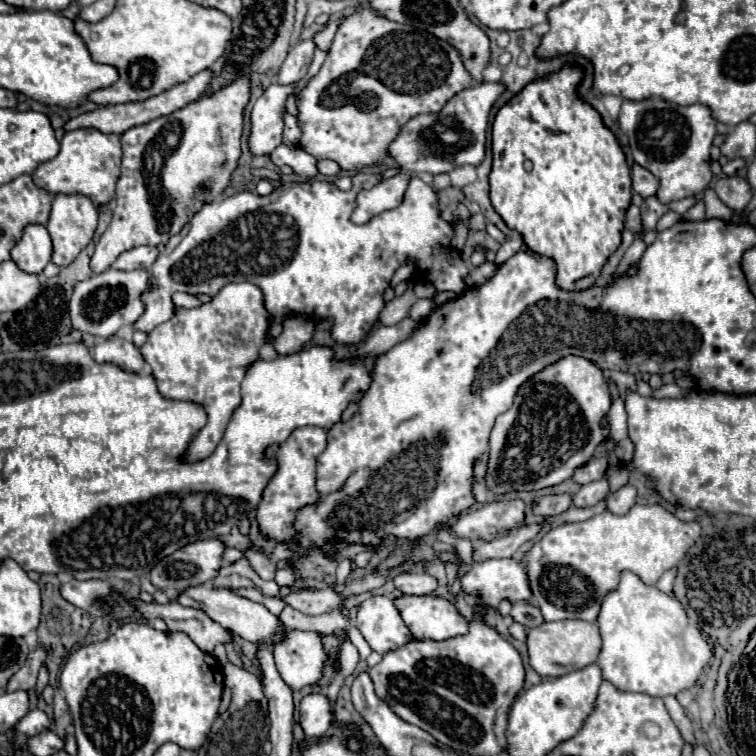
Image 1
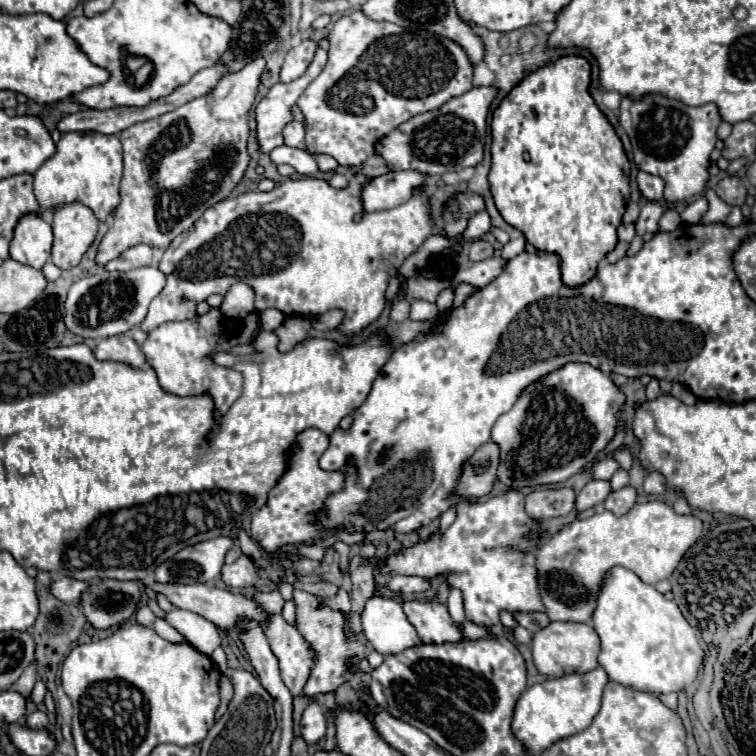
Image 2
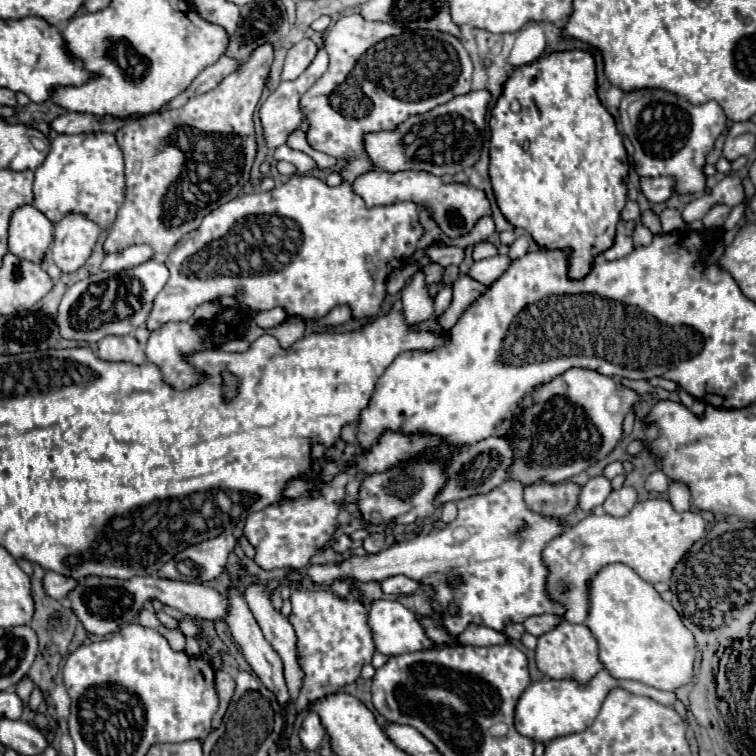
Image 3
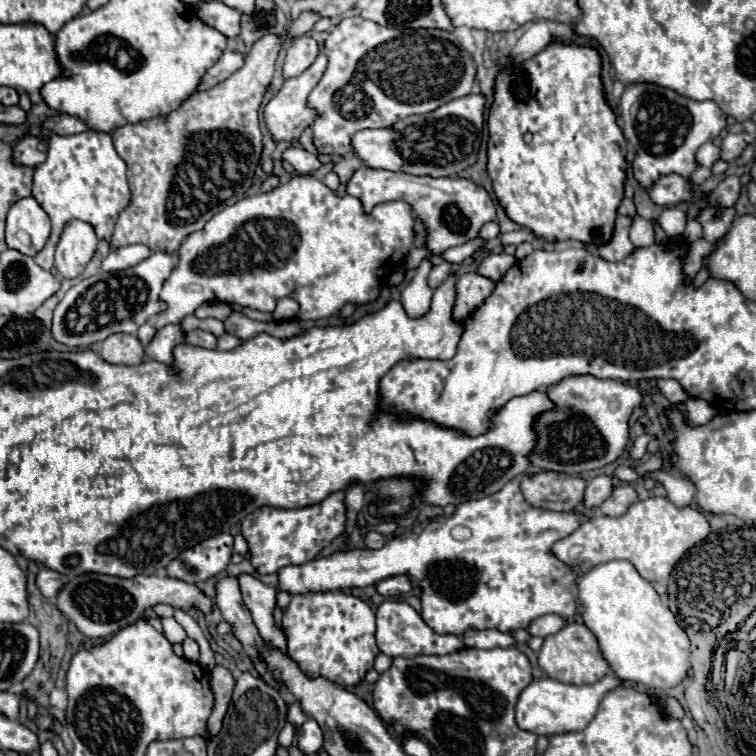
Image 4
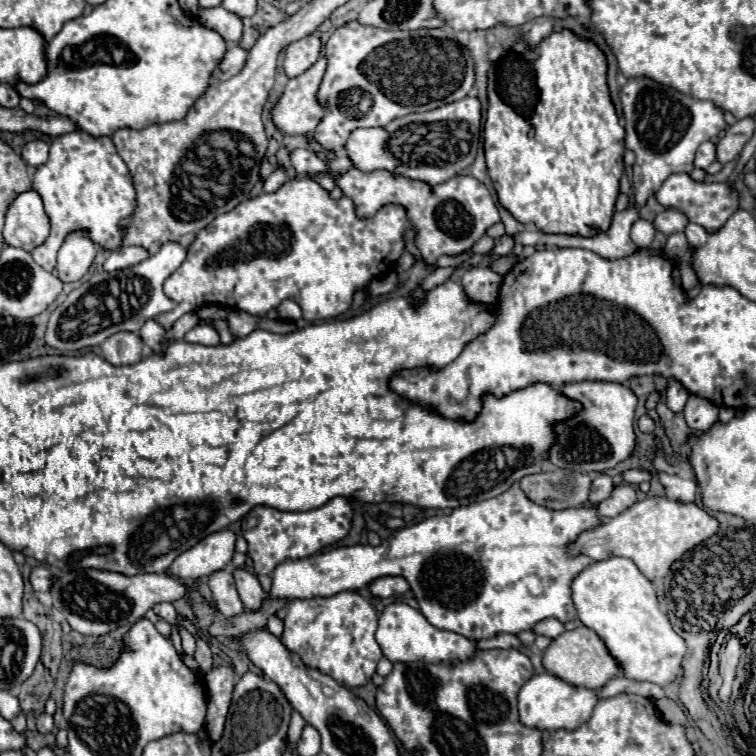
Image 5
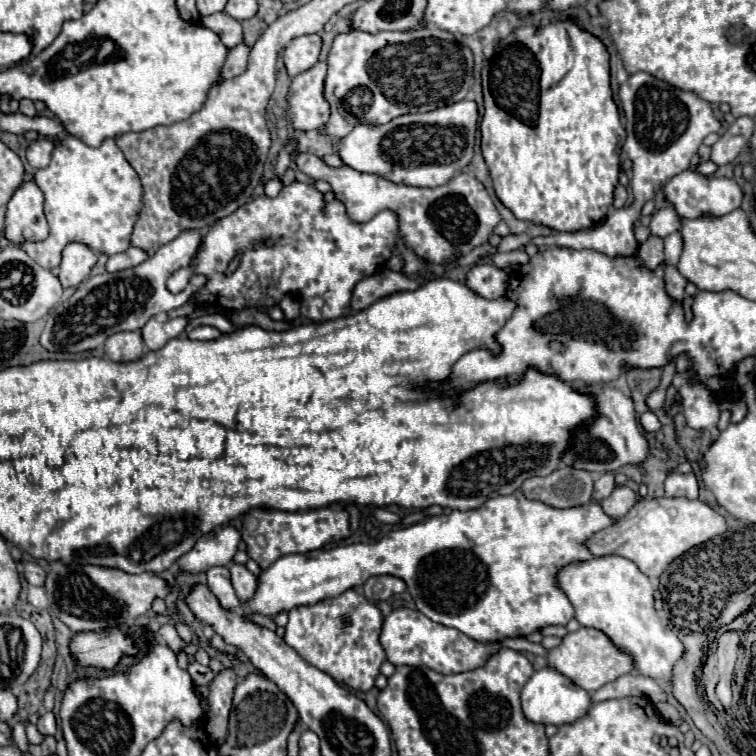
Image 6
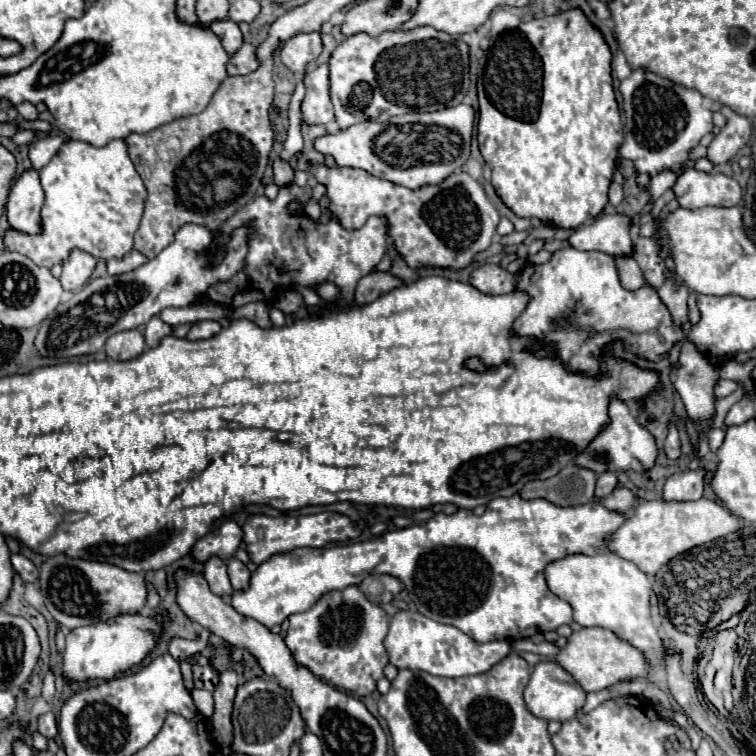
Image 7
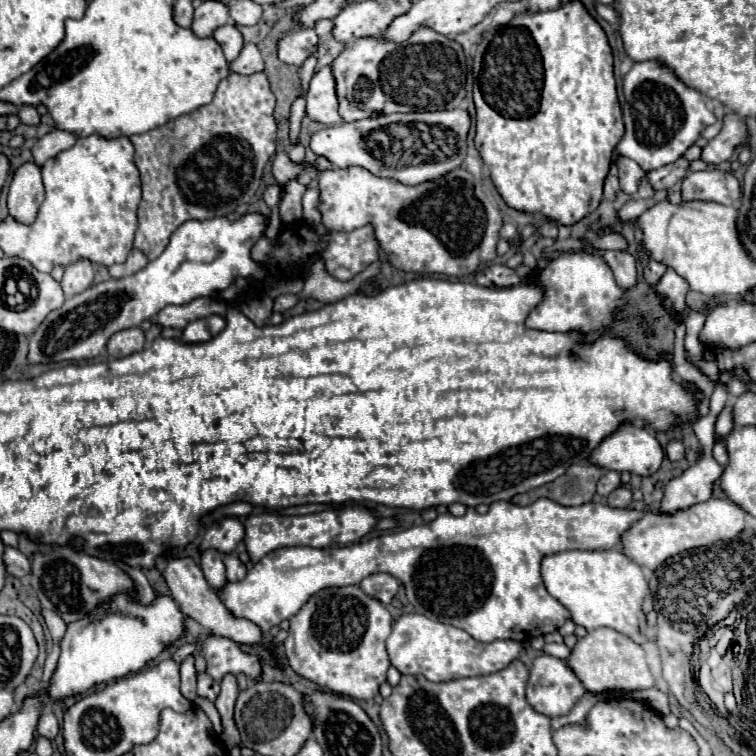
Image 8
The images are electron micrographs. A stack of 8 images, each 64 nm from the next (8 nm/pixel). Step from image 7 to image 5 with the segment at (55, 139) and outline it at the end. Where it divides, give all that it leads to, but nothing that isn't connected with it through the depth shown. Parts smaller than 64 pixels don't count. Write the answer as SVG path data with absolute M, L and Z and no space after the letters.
M32 140L32 142L28 142L28 144L24 146L22 158L24 158L24 162L26 162L28 166L38 168L38 166L46 164L46 160L48 160L48 150L50 150L50 146L48 146L44 140Z

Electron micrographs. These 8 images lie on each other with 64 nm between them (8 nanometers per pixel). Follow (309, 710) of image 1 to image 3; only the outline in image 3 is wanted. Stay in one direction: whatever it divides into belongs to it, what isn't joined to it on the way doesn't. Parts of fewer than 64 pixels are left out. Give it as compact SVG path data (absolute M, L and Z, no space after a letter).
M308 712L308 716L304 718L302 722L302 728L300 728L300 740L302 740L302 746L306 750L318 750L322 740L324 740L324 728L320 724L320 718L314 714L314 712Z

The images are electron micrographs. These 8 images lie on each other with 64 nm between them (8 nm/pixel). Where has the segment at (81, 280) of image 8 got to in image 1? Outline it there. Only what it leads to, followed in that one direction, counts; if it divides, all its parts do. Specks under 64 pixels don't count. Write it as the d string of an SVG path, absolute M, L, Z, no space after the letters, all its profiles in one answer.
M64 194L56 196L52 202L50 220L46 224L46 228L52 236L52 244L54 244L52 262L56 266L70 266L76 260L76 256L92 240L96 226L98 226L98 210L94 208L94 204L86 196L64 196Z

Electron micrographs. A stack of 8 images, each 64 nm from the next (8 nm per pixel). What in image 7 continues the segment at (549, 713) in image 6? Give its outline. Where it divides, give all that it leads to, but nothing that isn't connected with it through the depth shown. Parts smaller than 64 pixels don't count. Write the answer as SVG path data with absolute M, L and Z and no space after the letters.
M542 660L534 666L530 682L524 690L524 702L528 706L528 710L538 716L538 718L546 718L546 720L560 720L566 722L570 718L574 718L574 714L582 708L586 700L586 692L582 690L580 684L574 684L572 676L556 662L556 660Z

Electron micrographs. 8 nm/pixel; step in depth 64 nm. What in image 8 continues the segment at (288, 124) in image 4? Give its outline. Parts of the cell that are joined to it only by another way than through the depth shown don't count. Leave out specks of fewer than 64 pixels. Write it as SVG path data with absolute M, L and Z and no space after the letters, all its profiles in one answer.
M326 66L316 72L310 80L310 88L306 94L306 114L314 122L322 124L340 124L342 116L338 112L338 96L336 96L336 80L332 68Z

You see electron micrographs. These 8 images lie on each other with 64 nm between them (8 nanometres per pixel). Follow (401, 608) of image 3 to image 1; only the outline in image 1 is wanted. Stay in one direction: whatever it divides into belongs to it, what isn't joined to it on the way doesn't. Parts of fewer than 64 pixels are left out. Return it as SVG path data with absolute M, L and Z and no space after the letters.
M384 596L366 598L360 604L356 620L360 622L358 630L362 632L370 648L380 654L402 648L404 644L414 640L394 602Z

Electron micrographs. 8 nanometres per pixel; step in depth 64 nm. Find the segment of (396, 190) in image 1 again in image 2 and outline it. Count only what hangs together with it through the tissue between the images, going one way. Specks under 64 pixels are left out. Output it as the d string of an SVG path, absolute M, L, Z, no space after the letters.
M416 170L388 172L370 178L370 182L362 188L364 210L376 212L392 208L392 202L406 202L408 198L412 198L414 190L424 190L424 188L426 188L424 174Z

